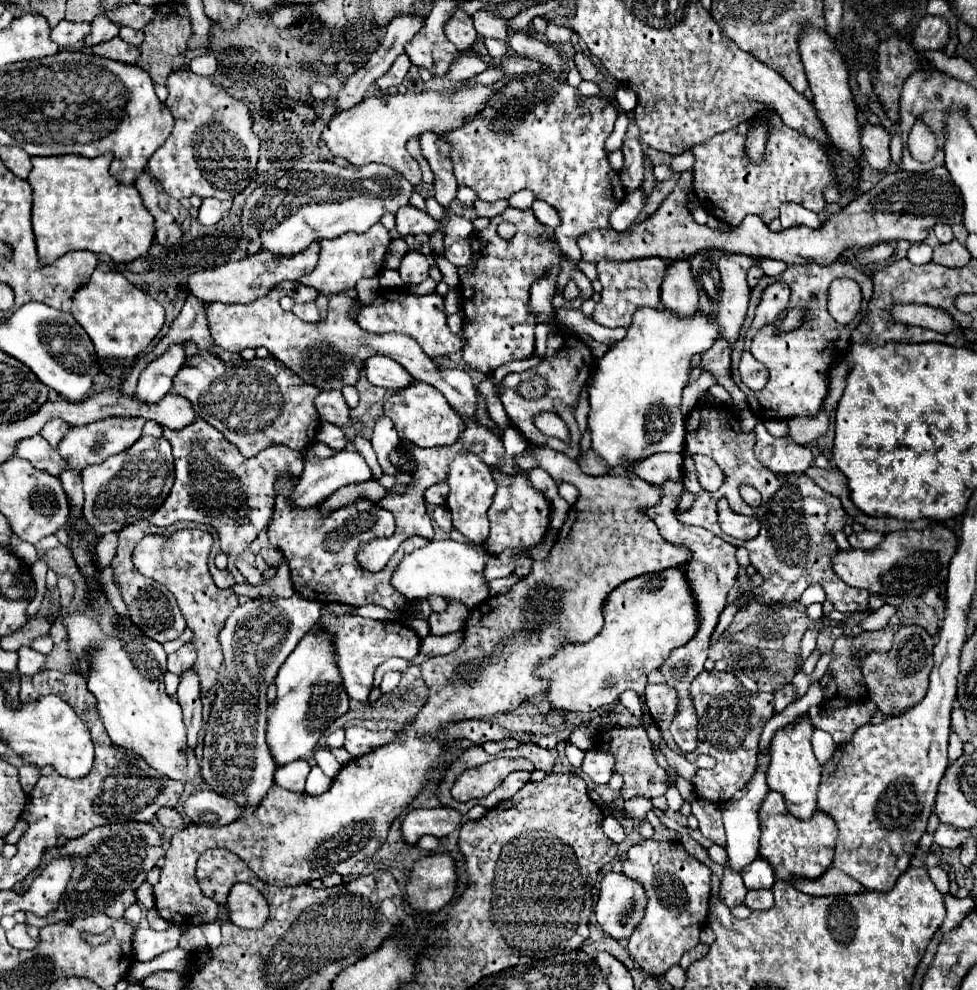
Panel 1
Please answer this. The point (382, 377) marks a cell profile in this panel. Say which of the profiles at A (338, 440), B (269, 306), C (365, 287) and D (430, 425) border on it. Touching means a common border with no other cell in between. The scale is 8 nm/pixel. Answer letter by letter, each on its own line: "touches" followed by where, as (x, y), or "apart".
A: apart
B: touches (391, 359)
C: apart
D: touches (406, 385)

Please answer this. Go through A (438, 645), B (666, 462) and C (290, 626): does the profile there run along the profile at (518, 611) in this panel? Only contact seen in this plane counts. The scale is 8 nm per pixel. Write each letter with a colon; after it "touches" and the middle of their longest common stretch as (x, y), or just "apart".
A: touches (450, 651)
B: touches (643, 479)
C: touches (266, 795)

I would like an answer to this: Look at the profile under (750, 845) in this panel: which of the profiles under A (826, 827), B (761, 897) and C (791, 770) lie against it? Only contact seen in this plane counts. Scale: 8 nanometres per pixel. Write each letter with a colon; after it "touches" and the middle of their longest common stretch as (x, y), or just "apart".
A: touches (758, 822)
B: apart
C: touches (765, 770)

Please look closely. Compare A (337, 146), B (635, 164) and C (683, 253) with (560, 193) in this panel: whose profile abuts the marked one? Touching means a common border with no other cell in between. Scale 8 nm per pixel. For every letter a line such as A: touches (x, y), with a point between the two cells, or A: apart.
A: touches (476, 113)
B: touches (621, 182)
C: touches (586, 233)

